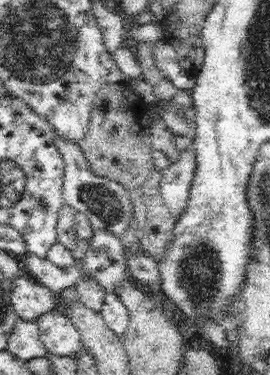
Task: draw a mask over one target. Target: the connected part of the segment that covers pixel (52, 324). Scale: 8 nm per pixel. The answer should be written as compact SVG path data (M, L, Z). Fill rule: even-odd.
M57 308L37 321L40 338L48 355L77 358L81 348L79 330L65 316L63 309Z

